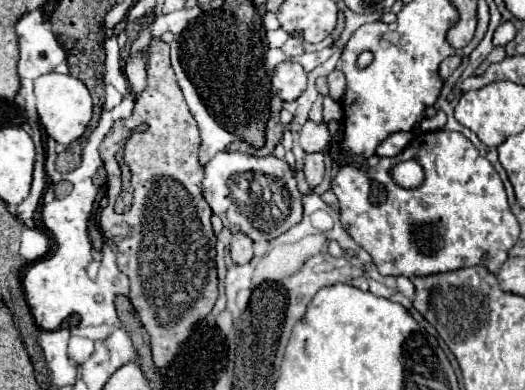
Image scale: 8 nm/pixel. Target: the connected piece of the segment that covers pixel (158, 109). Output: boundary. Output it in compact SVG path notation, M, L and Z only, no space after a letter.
M160 38L150 42L148 50L148 86L138 96L134 104L132 118L144 118L148 124L146 132L132 132L124 148L124 162L132 170L132 186L134 186L134 204L130 212L116 214L114 202L120 194L120 172L118 164L104 164L108 174L108 206L100 214L100 228L104 238L110 238L118 246L118 268L130 278L130 302L136 306L136 312L150 334L152 340L152 358L158 368L164 368L178 352L180 344L188 338L192 326L206 318L212 310L218 288L216 288L216 236L212 232L210 216L212 210L202 196L200 180L202 180L202 166L198 162L198 146L200 134L196 122L186 106L182 90L174 78L174 70L170 64L170 44Z

